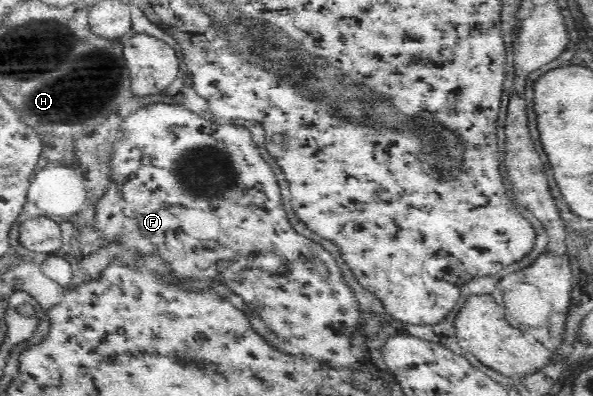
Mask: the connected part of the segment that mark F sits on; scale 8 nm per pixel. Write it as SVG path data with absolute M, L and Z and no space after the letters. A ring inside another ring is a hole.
M165 103L149 104L145 109L138 109L119 128L125 136L113 151L113 183L97 203L95 215L97 229L103 233L103 239L127 245L143 255L157 253L161 259L169 261L169 267L181 281L185 277L219 277L221 283L231 283L231 291L241 295L247 303L253 303L251 299L261 293L267 305L267 325L277 335L283 335L283 339L297 345L301 351L313 353L317 361L333 363L333 367L349 365L349 339L359 327L359 303L345 285L341 269L335 265L331 253L293 231L287 223L279 183L275 181L271 167L263 161L251 133L243 127L207 121L189 113L183 105ZM279 251L281 277L259 275L259 271L267 271L267 259L263 255Z

